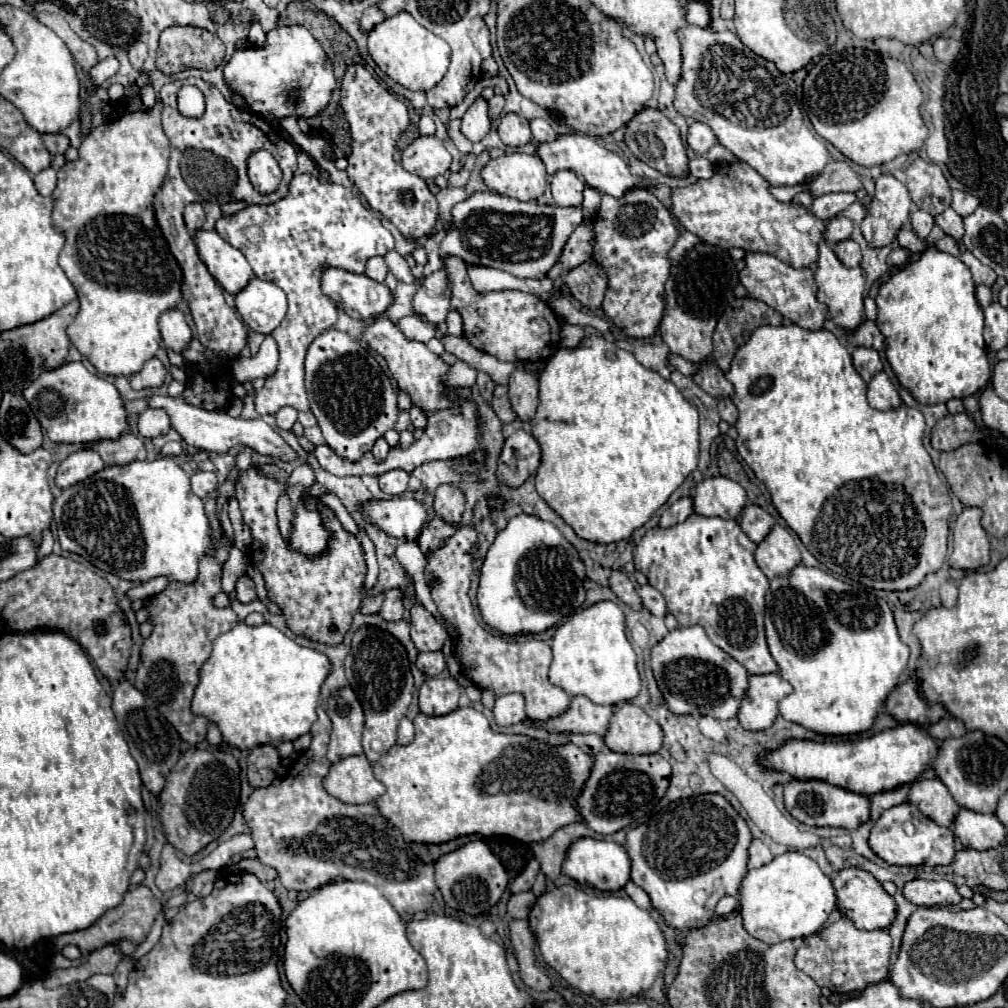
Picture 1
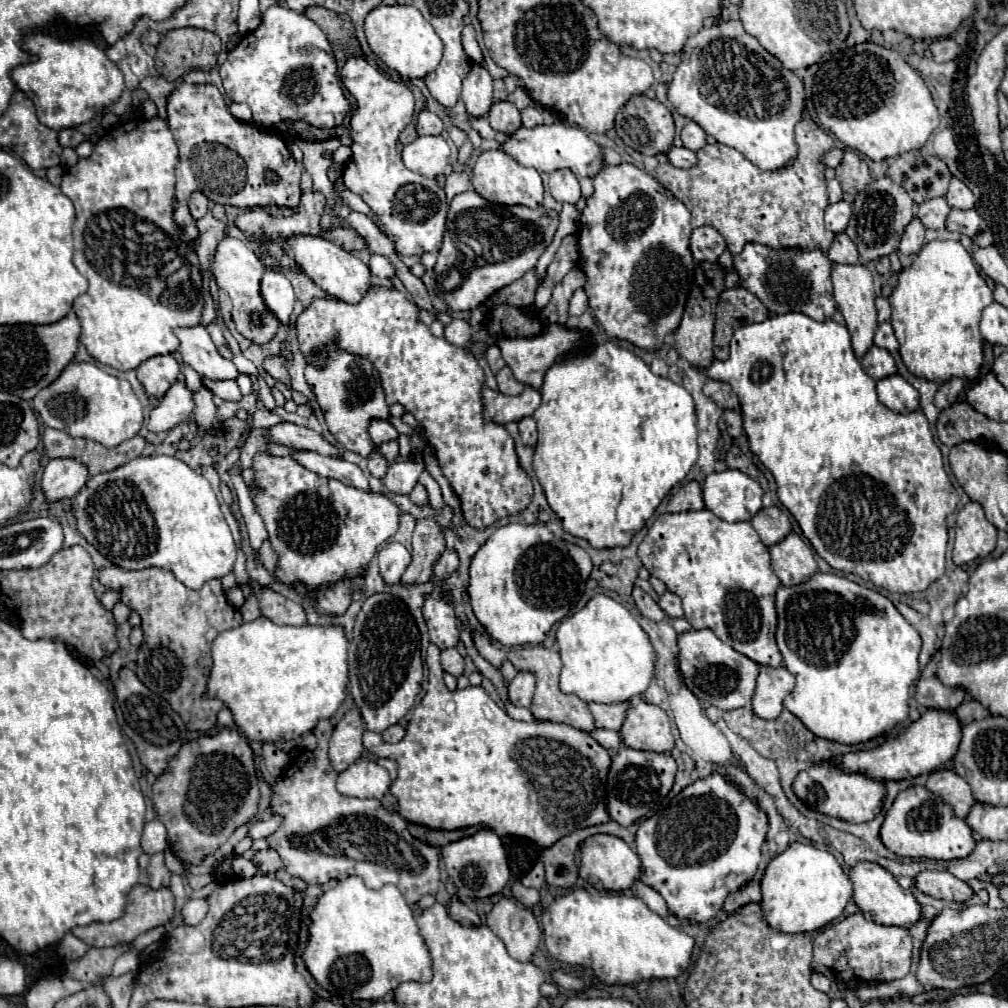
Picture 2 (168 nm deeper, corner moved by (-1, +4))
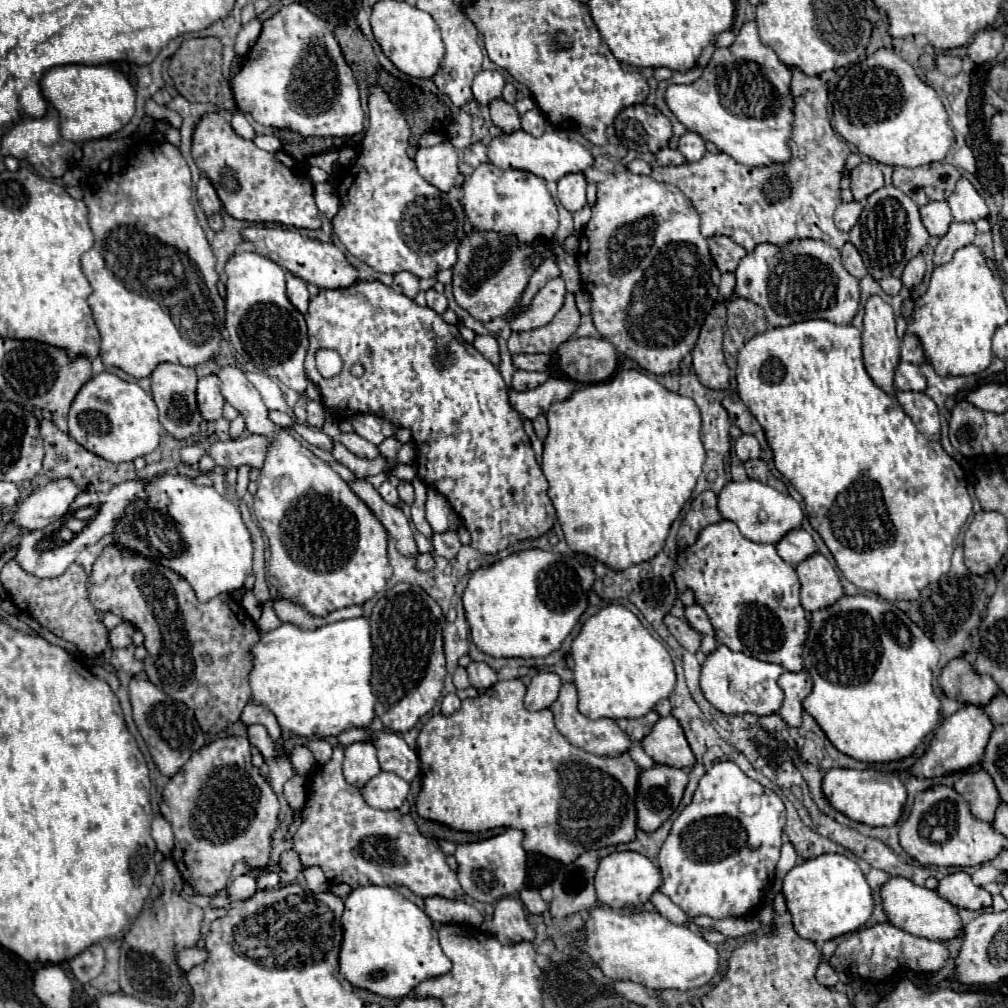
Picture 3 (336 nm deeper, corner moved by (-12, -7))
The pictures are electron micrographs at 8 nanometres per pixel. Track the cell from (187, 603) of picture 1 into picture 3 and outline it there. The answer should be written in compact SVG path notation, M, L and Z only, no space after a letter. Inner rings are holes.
M117 540L107 544L95 560L87 578L87 592L95 610L117 614L143 632L147 678L171 694L171 698L185 702L195 712L203 732L217 734L239 720L241 710L251 698L251 646L261 638L241 604L229 594L199 602L185 578L135 550L121 548Z

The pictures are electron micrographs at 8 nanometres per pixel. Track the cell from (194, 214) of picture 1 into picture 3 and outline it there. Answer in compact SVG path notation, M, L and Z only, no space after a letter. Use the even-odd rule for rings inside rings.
M201 174L199 182L197 182L197 198L199 198L199 204L201 204L201 208L203 208L203 212L207 216L219 212L221 200L219 200L219 196L217 196L211 180L205 174Z

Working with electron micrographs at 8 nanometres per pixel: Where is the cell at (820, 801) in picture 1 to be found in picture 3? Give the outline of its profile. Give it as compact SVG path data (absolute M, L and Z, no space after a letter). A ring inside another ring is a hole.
M829 770L823 778L823 794L827 794L827 800L839 812L867 826L893 826L899 820L903 806L907 802L907 790L901 778L893 772L879 770Z

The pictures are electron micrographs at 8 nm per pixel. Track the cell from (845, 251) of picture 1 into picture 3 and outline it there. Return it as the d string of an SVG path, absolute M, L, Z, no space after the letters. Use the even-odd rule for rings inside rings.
M847 242L847 244L843 246L841 256L843 256L843 266L845 266L845 270L847 270L849 274L853 274L853 276L859 278L859 280L867 276L867 268L865 268L865 264L863 264L863 260L861 260L857 248L855 248L851 242Z

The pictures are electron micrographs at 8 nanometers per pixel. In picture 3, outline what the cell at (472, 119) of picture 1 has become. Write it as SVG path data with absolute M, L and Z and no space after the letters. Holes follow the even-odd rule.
M481 70L477 76L475 76L475 82L473 82L473 96L487 104L495 98L501 96L501 90L503 90L503 74L497 72L497 70Z

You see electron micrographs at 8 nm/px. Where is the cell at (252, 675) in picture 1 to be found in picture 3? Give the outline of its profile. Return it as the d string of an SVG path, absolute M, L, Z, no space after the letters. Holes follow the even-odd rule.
M365 616L339 620L315 630L303 630L295 624L283 624L265 632L251 648L255 654L255 668L251 672L251 696L255 702L265 704L277 716L283 730L301 738L327 738L337 736L347 728L365 728L375 720L377 696L371 688L371 626Z

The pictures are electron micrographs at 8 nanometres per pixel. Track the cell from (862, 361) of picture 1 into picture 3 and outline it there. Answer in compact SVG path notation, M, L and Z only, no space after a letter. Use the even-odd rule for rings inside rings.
M901 362L895 370L895 386L897 386L897 390L923 392L927 386L927 380L921 374L919 366L915 366L911 362Z

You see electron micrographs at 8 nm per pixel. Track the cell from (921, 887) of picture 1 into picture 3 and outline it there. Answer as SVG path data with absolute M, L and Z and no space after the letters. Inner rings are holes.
M955 872L945 876L939 882L937 888L939 896L947 898L957 908L969 908L969 910L983 910L991 906L991 894L983 890L981 886L975 886L971 882L971 876L965 872Z

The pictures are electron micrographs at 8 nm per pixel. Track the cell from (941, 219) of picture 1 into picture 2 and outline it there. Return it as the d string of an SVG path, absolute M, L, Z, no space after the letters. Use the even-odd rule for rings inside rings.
M930 199L928 203L922 203L918 209L918 217L920 221L928 227L928 229L944 229L946 227L946 217L950 213L950 205L946 203L946 199Z

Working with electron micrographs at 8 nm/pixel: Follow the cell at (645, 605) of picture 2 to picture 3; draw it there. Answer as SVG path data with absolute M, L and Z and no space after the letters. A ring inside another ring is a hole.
M667 616L665 618L665 626L669 628L669 632L677 638L677 642L689 650L689 652L697 652L701 646L701 634L697 630L693 630L685 620L679 620L675 616Z

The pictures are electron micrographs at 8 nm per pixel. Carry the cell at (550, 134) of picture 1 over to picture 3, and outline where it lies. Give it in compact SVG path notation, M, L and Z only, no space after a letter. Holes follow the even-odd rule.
M535 108L535 110L529 110L529 112L525 112L525 114L521 116L521 128L523 128L527 134L531 134L531 136L543 134L543 132L545 132L545 126L547 126L547 122L545 122L543 114L541 114L537 108Z

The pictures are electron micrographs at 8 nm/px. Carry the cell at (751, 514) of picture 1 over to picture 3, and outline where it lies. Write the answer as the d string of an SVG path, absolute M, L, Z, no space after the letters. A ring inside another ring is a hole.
M803 528L799 530L791 530L791 534L787 534L779 544L777 544L777 552L779 556L791 564L797 566L803 560L807 560L809 556L813 556L817 552L817 546L811 538L809 532L805 532Z

